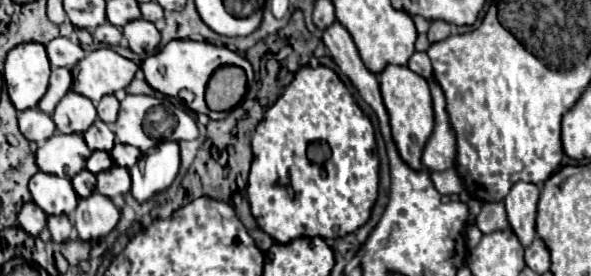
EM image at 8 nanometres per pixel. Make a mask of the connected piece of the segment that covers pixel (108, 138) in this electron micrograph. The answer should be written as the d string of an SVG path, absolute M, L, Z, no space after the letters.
M95 119L95 123L83 133L83 137L85 137L85 143L87 143L87 147L89 147L91 151L95 151L95 149L111 151L113 139L115 139L115 135L113 135L113 131L109 129L109 125L103 123L101 119Z

